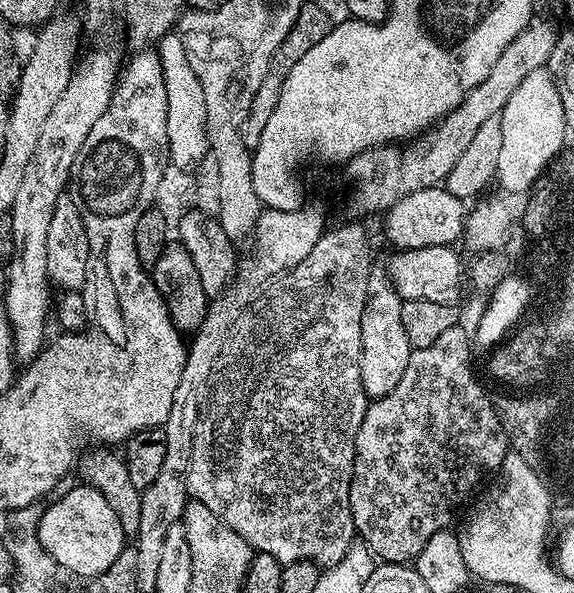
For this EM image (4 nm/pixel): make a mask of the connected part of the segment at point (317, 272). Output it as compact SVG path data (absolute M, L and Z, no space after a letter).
M343 224L340 228L327 230L313 247L312 252L296 268L284 272L272 280L263 292L233 325L233 330L222 347L221 356L212 372L211 392L202 409L202 416L193 438L192 457L189 458L187 472L187 494L190 499L209 506L229 530L233 530L251 544L255 552L273 554L280 564L286 566L298 560L309 560L326 570L333 567L353 547L357 540L353 514L349 506L349 486L353 478L355 465L355 443L357 430L361 430L361 418L369 397L361 382L361 314L365 314L365 298L369 290L369 278L373 261L371 261L371 244L367 241L367 232L359 224Z

